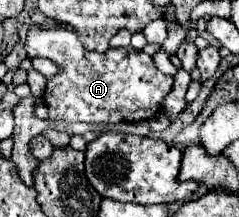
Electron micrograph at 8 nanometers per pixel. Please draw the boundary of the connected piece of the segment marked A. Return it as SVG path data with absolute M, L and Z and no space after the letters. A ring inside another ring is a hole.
M31 28L29 36L25 40L25 50L29 56L41 56L49 58L57 64L57 74L47 80L45 88L45 104L49 110L49 120L53 122L139 122L139 120L149 120L159 112L161 100L171 92L173 88L173 78L165 76L159 72L153 64L153 58L129 48L117 48L117 50L107 50L105 54L99 52L89 52L83 48L79 42L77 34L67 28Z

